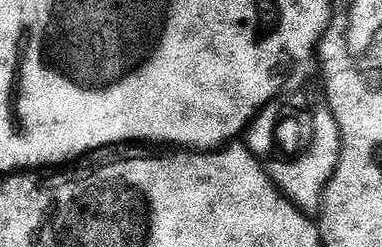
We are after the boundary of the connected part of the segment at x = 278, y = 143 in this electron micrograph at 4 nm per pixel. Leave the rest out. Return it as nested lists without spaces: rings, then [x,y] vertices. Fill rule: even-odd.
[[[316,91],[280,94],[255,116],[245,132],[247,150],[262,163],[275,186],[308,217],[318,216],[322,208],[327,183],[335,176],[339,164],[341,146],[331,106]]]

